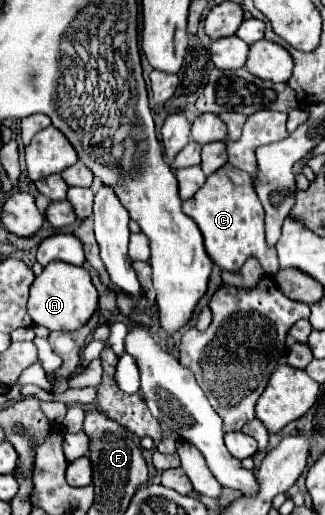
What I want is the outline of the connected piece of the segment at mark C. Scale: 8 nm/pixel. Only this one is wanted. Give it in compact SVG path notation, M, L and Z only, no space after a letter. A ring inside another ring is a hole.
M231 164L221 166L217 172L207 176L205 184L191 200L183 202L183 212L189 214L199 226L205 238L205 250L221 270L237 272L247 258L255 256L259 258L267 274L279 272L277 252L265 244L265 230L263 230L265 212L255 194L253 178L247 172L241 172Z

